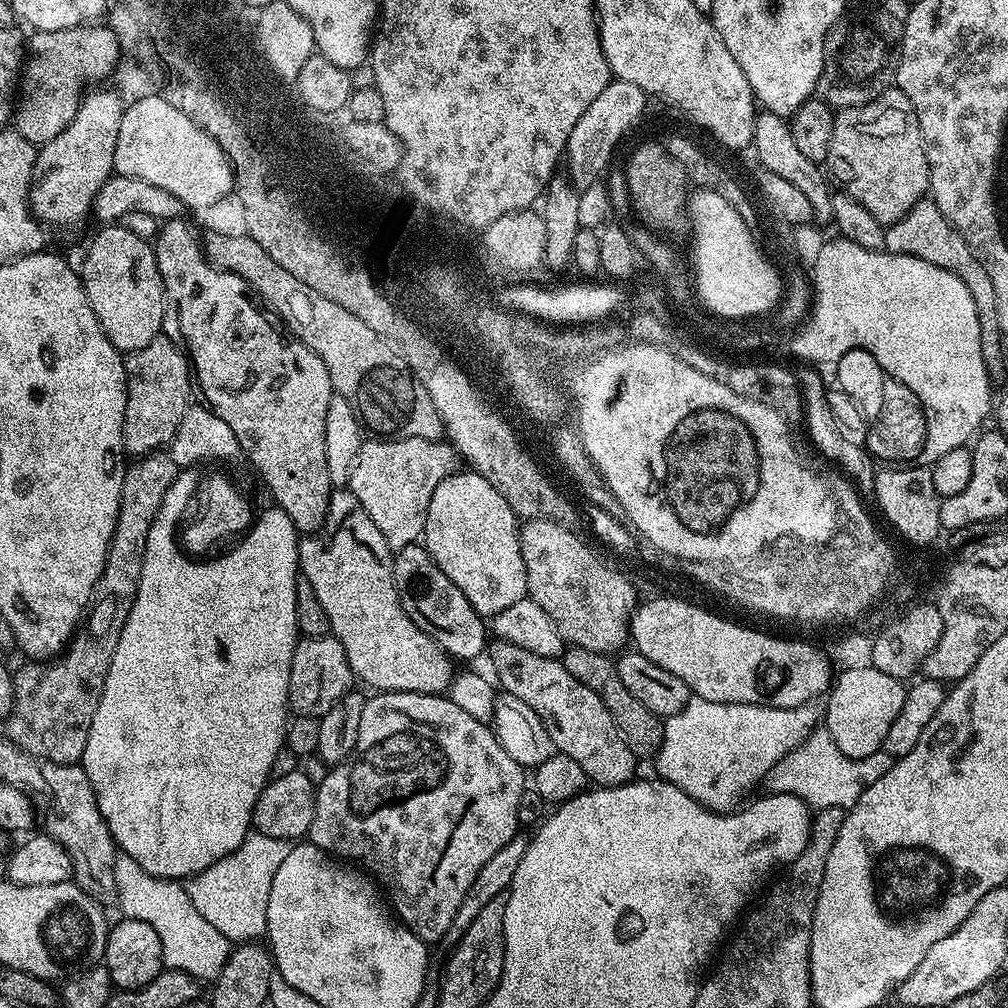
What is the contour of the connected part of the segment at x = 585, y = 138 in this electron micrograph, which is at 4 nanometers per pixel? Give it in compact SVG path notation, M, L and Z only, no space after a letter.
M613 79L606 90L602 90L602 94L598 94L598 98L594 98L594 102L586 106L586 114L582 114L582 118L574 122L574 130L570 130L566 149L566 164L568 160L569 170L581 182L585 185L592 184L609 171L608 163L612 160L616 143L635 126L636 119L644 112L644 103L646 97L641 88L631 82Z

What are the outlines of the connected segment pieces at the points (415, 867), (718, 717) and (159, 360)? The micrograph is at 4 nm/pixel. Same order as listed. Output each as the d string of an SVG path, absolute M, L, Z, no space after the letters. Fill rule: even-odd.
M376 692L365 699L354 750L316 788L314 818L306 836L328 856L351 862L379 881L399 923L419 940L440 942L478 870L518 835L518 798L525 787L525 768L502 750L491 727L470 718L447 695Z
M689 699L678 714L663 721L662 746L654 757L655 775L678 786L682 794L690 794L694 802L711 812L733 811L741 803L739 800L817 727L818 712L812 707L811 703L797 708L771 708Z
M161 334L155 336L146 346L142 346L142 350L127 353L124 374L128 389L122 438L124 451L129 457L149 456L151 452L167 449L178 430L178 422L182 422L182 414L186 414L190 406L188 395L194 392L190 361L181 345L173 340L167 334Z

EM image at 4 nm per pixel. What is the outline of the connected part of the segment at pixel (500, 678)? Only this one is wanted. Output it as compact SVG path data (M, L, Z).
M493 639L490 656L491 652L495 683L507 695L522 698L522 702L542 718L542 726L546 726L546 734L550 734L553 749L574 758L593 785L613 788L629 783L637 775L638 757L626 742L622 742L614 718L610 718L610 710L602 706L602 698L598 698L590 686L582 686L582 682L566 670L563 662L538 658L538 654L530 654L530 650L522 650L505 640Z

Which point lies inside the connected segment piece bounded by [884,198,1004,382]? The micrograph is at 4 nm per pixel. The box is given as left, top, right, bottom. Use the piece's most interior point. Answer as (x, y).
(924, 232)

